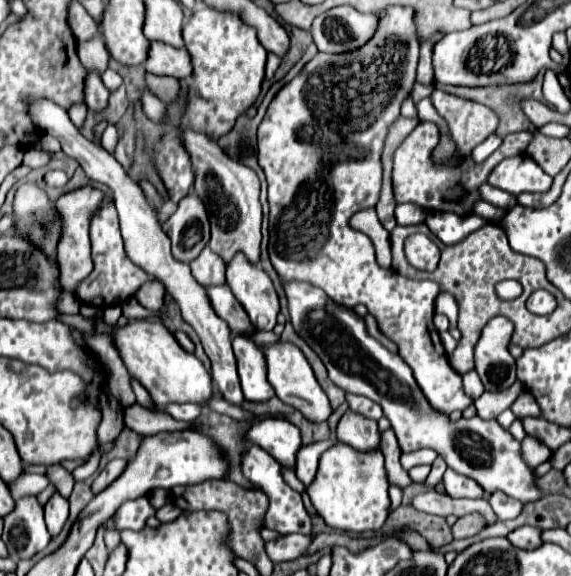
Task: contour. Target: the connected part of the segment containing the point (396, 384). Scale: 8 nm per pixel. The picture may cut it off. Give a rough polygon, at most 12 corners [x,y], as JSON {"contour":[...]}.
{"contour":[[284,282],[296,334],[402,452],[432,448],[488,494],[542,496],[496,420],[440,416],[354,310]]}

